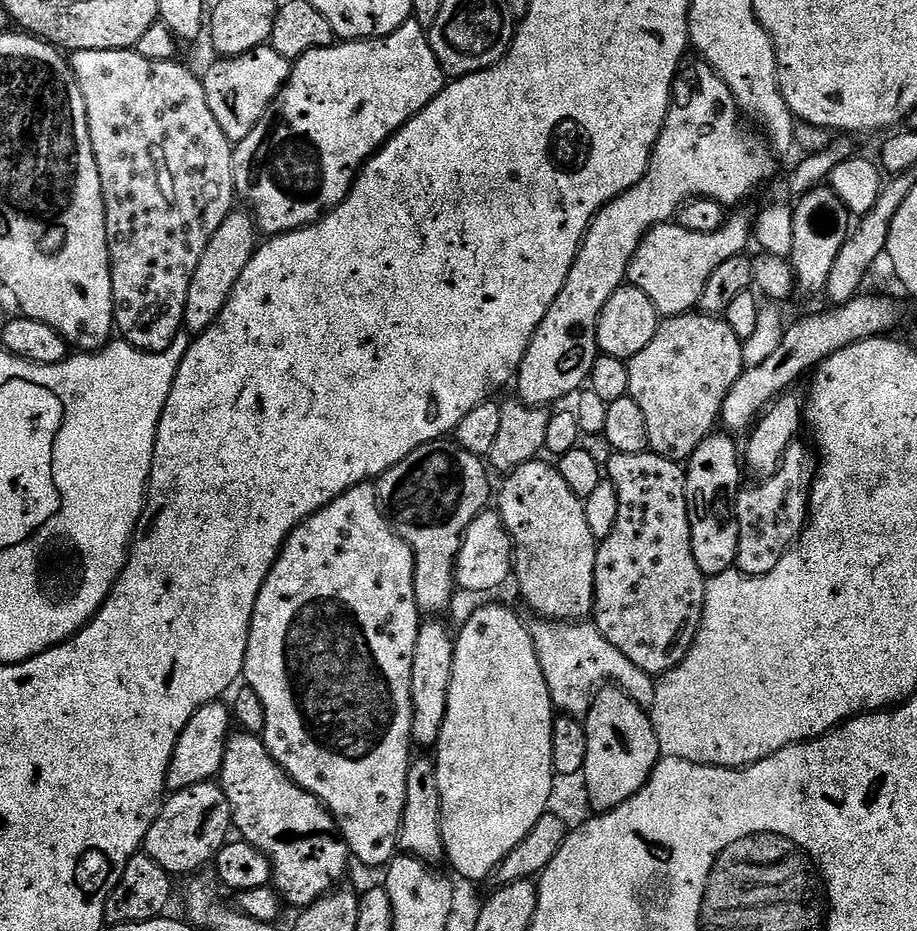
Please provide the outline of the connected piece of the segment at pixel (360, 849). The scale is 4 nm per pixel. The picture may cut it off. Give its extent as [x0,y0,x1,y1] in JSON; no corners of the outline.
[242,482,422,869]

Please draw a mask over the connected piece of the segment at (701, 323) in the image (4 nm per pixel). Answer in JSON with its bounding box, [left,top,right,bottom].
[627,310,746,462]

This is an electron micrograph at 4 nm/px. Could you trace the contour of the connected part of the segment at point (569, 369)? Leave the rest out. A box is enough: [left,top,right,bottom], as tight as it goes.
[514,63,777,406]

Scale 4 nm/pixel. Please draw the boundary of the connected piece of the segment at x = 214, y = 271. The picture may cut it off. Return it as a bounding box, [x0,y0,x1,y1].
[183,210,258,333]

